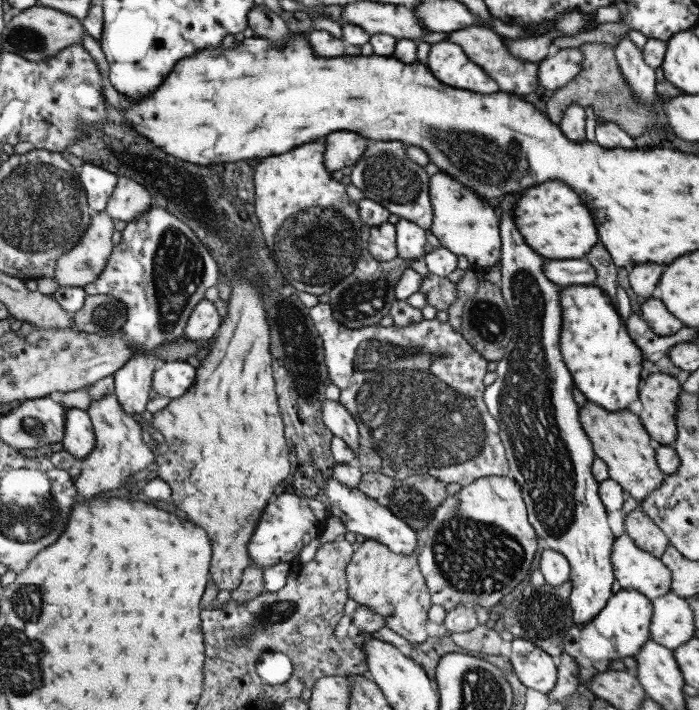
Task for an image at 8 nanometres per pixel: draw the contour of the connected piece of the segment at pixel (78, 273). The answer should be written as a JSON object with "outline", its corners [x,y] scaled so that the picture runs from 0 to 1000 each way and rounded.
{"outline":[[[150,299],[132,300],[127,307],[127,318],[122,321],[114,341],[92,356],[79,370],[77,390],[86,403],[113,403],[119,406],[122,400],[130,401],[133,394],[144,386],[144,380],[159,359],[162,344],[159,330],[162,330],[160,307]]]}

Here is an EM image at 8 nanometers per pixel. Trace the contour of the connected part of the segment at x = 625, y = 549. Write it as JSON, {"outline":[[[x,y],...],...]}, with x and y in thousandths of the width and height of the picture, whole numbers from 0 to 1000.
{"outline":[[[894,751],[877,761],[871,790],[888,830],[908,831],[928,846],[959,834],[957,801],[943,786],[917,775]]]}

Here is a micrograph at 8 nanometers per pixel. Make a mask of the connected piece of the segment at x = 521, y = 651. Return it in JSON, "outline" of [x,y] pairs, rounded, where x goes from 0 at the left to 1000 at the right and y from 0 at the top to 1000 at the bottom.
{"outline":[[[732,899],[730,911],[728,932],[740,956],[751,969],[783,977],[794,966],[795,928],[747,899]]]}

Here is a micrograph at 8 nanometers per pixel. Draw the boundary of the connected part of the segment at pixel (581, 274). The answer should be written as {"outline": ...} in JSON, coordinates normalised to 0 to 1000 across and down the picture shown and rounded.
{"outline":[[[834,365],[780,366],[777,385],[785,396],[803,403],[850,400],[851,379]]]}

